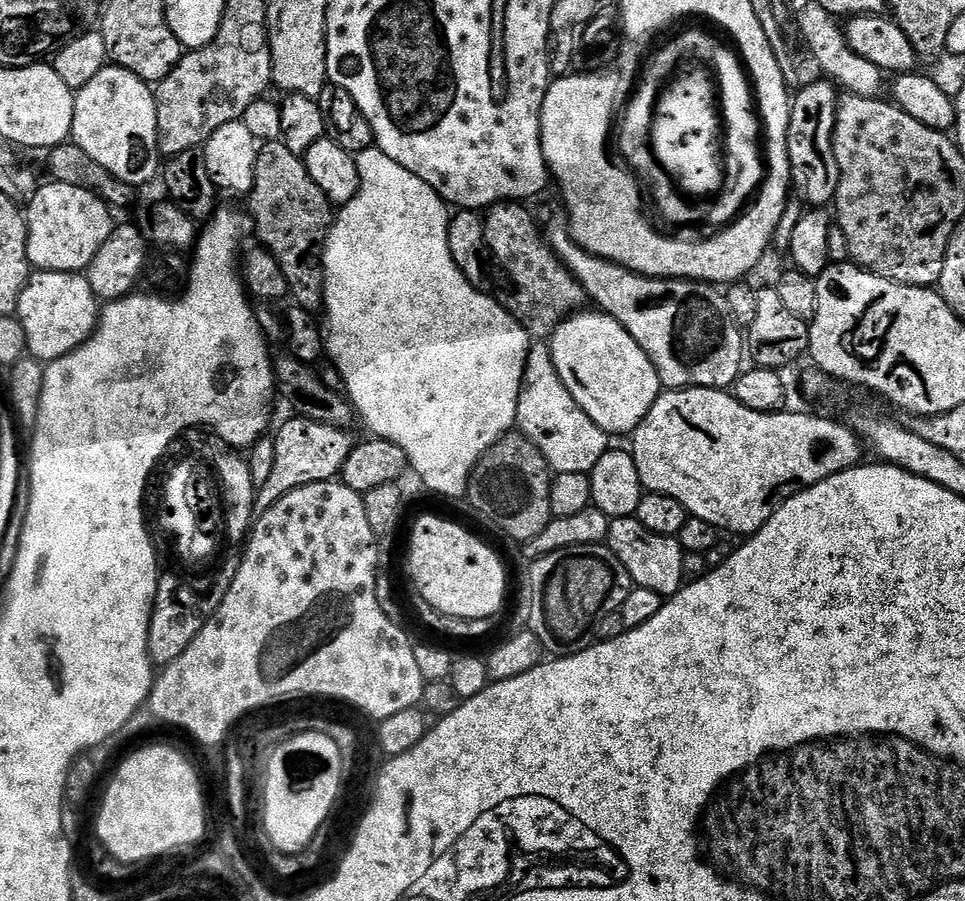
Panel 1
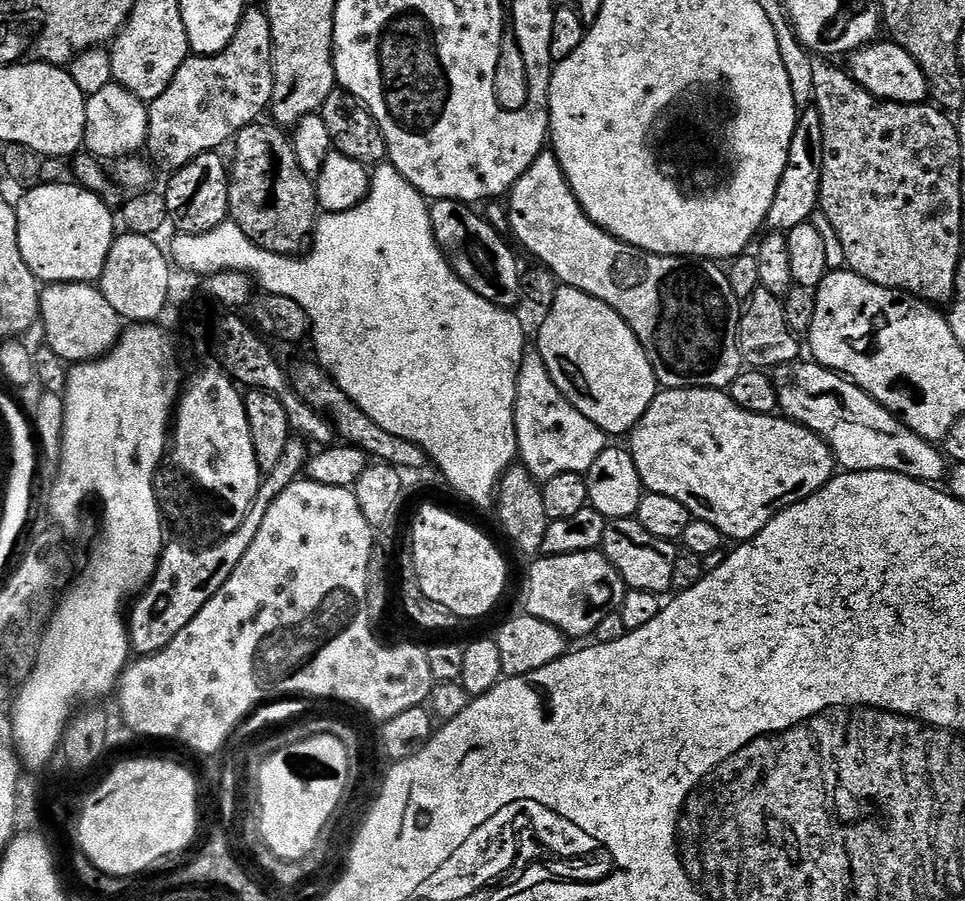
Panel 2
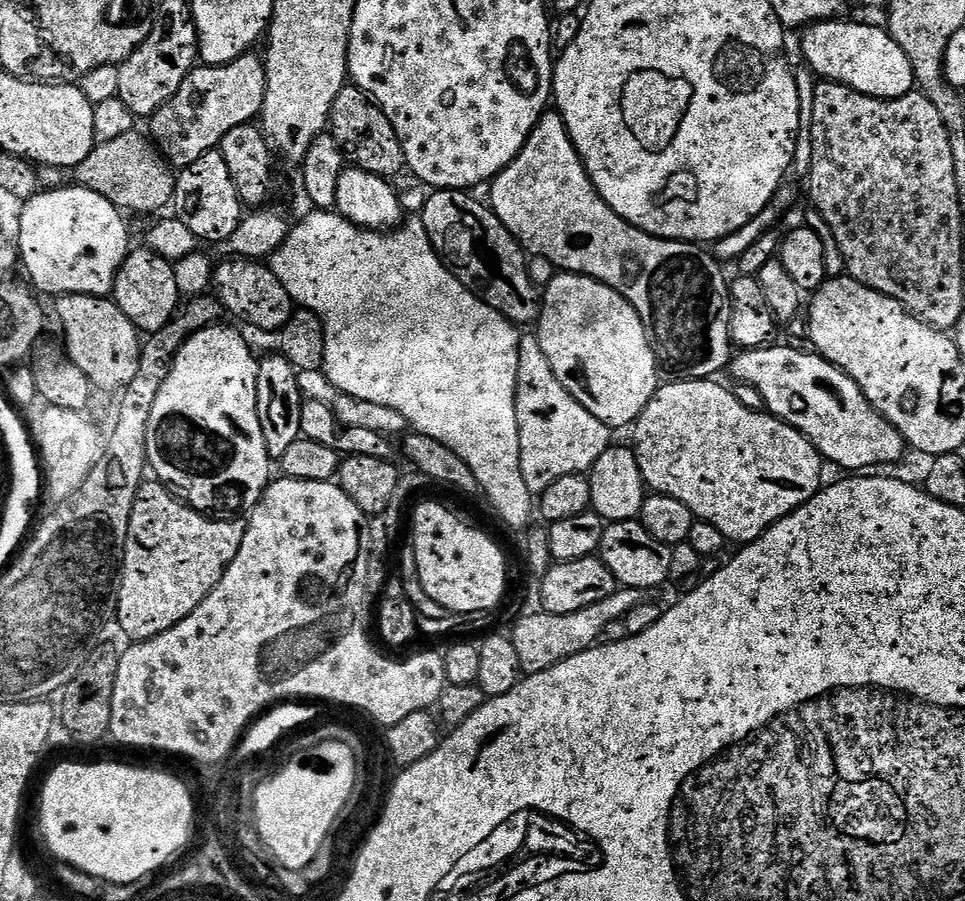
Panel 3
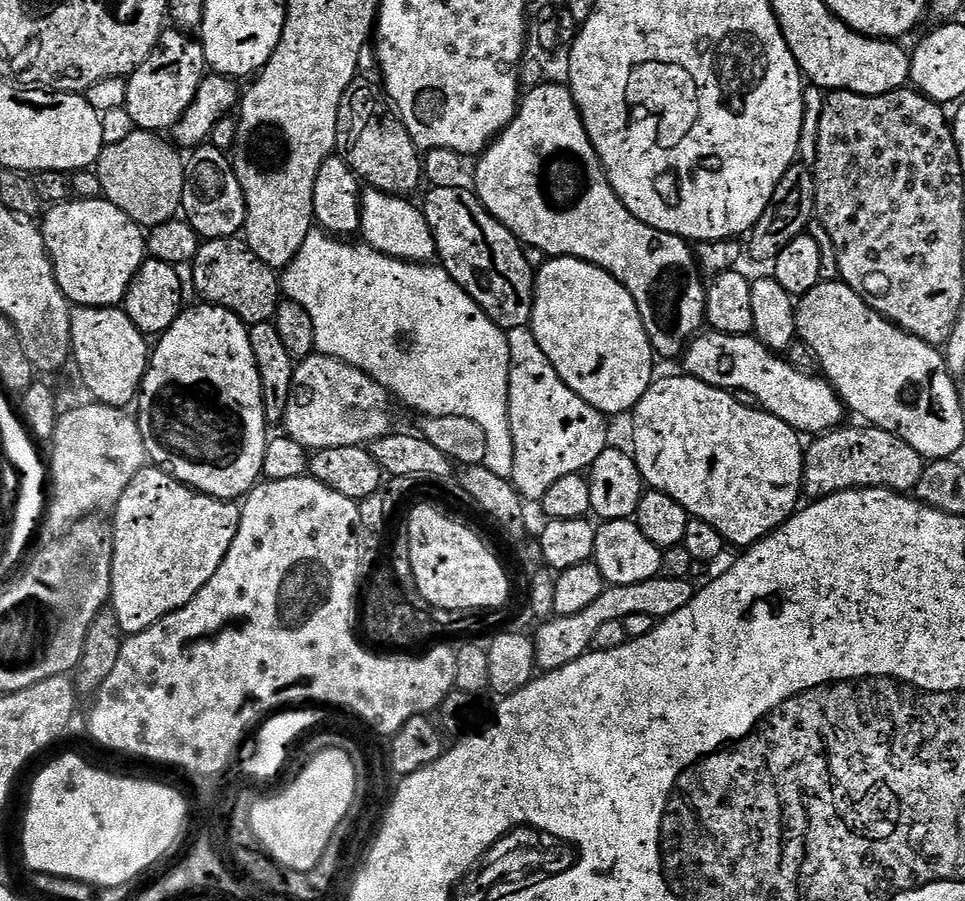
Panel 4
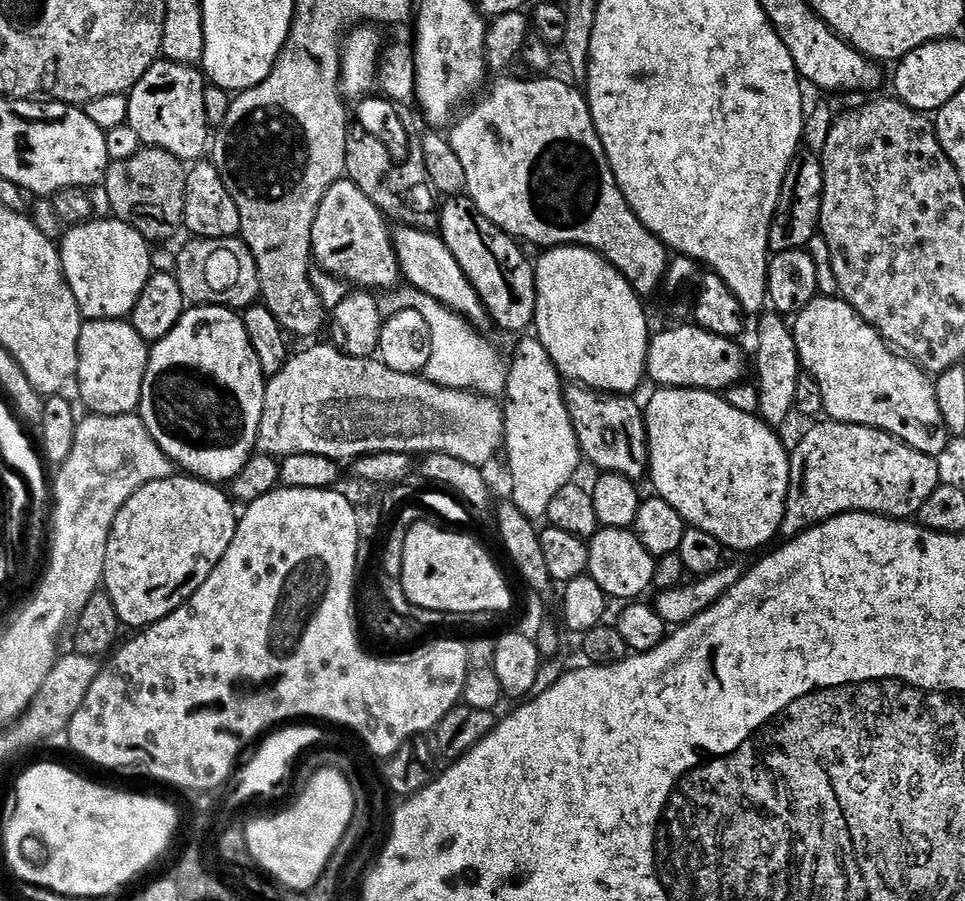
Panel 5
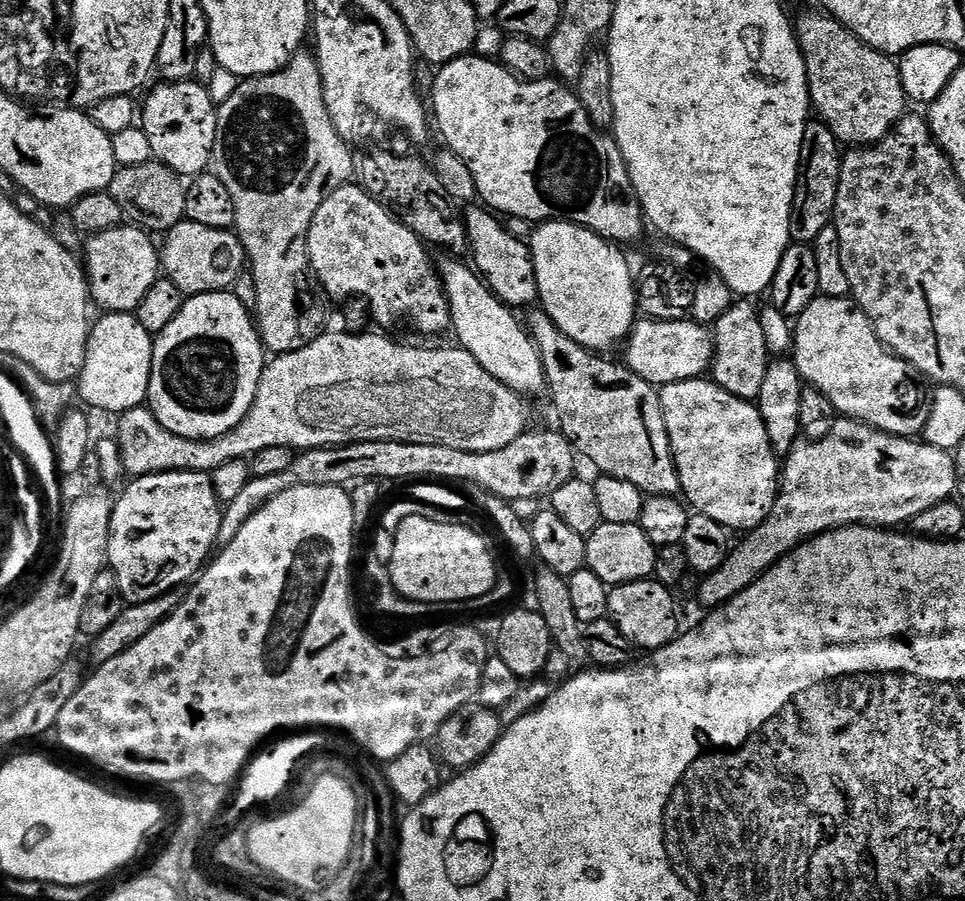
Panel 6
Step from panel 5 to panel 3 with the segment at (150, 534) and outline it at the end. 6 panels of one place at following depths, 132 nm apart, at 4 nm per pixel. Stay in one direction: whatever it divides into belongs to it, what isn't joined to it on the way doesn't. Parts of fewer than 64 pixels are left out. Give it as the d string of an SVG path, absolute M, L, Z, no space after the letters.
M145 482L140 485L134 510L130 514L130 526L124 551L124 571L120 574L120 593L116 603L115 623L132 642L149 640L182 622L222 582L230 562L242 546L244 528L235 528L228 518L208 518L181 502L165 485Z

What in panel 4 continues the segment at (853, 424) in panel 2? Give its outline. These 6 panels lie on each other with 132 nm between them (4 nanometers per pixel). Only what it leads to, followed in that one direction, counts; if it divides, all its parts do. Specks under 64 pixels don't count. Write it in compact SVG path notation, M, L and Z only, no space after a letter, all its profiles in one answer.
M711 330L705 331L688 345L682 363L683 371L687 375L710 386L754 394L763 411L782 418L782 422L786 422L801 434L823 434L845 423L844 402L827 379L811 371L795 368L783 355L771 352L755 335L731 336Z

